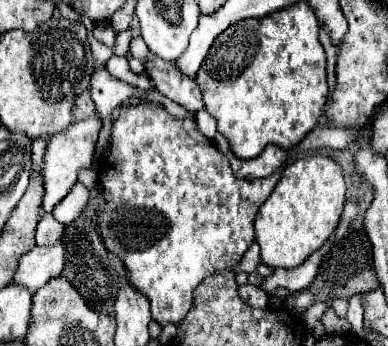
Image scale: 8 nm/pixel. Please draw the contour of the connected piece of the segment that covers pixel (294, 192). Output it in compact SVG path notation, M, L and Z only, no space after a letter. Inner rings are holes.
M311 155L289 163L255 219L255 239L261 247L261 261L273 269L299 267L337 229L343 205L345 179L337 161L325 155Z

